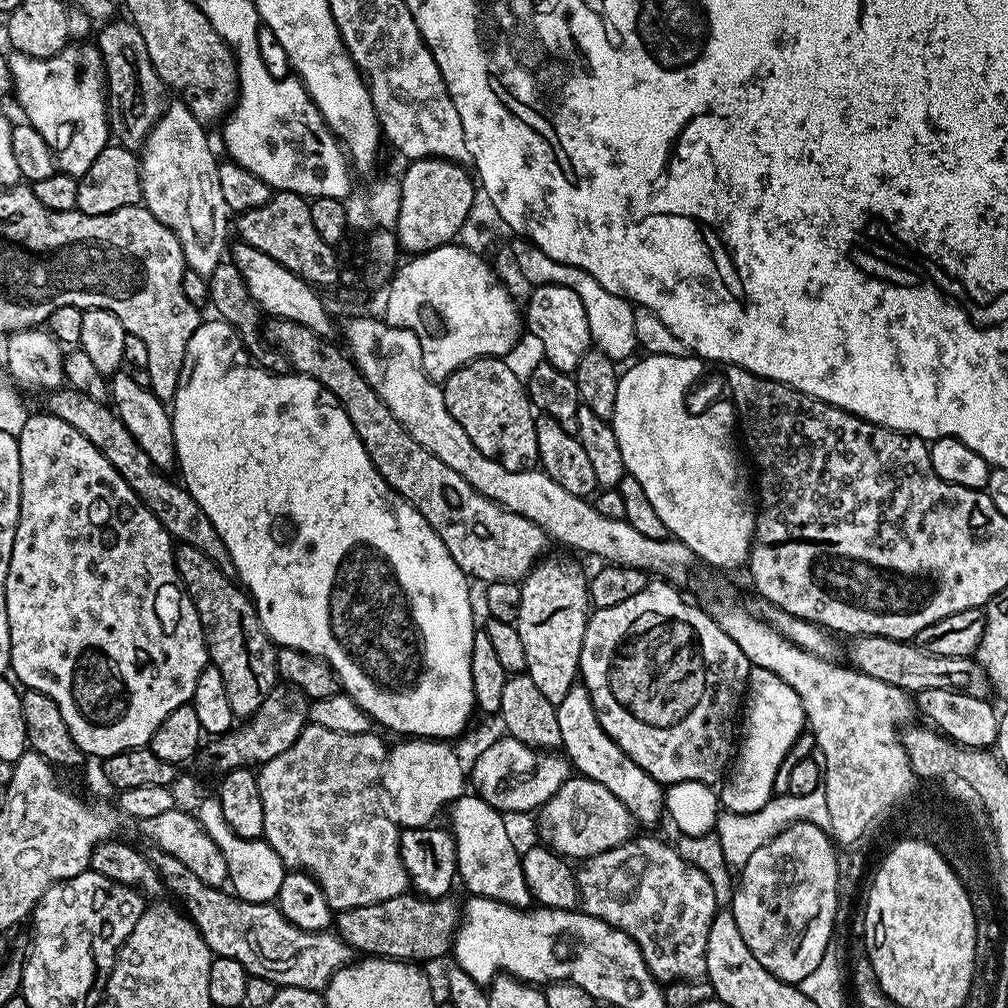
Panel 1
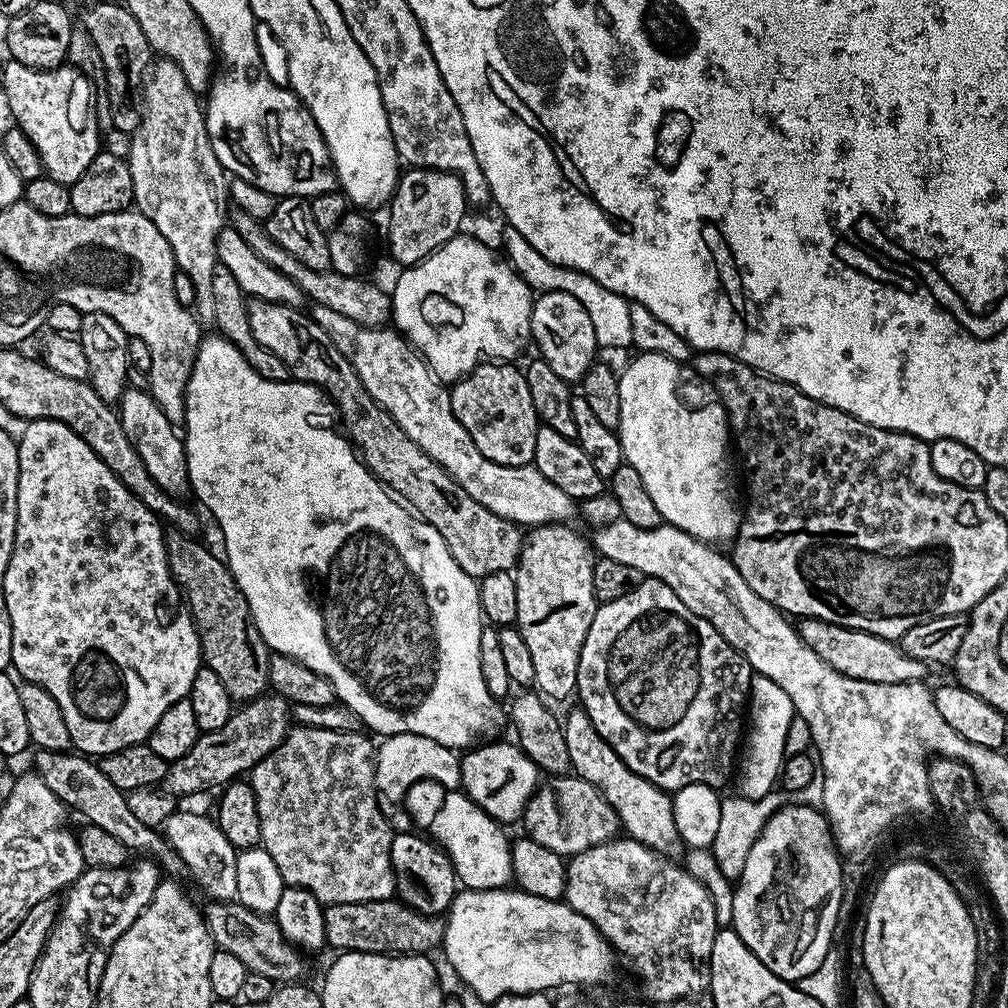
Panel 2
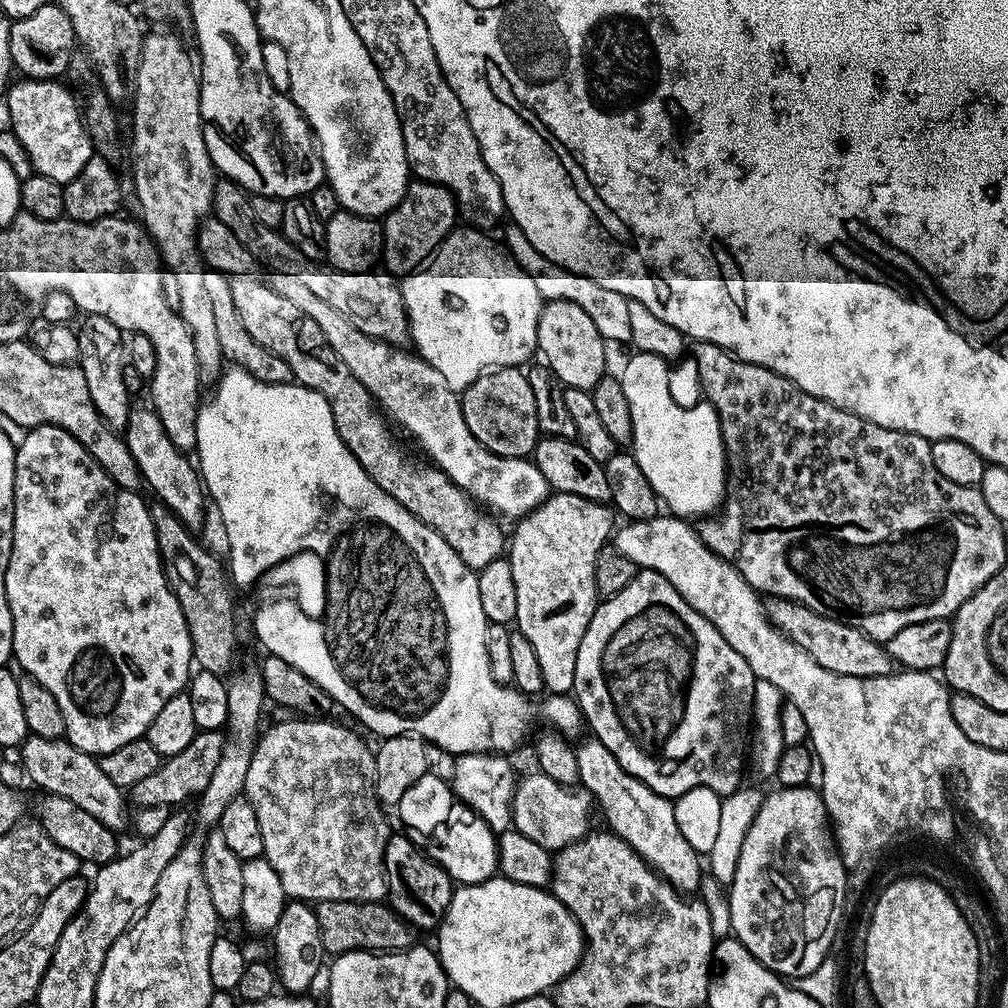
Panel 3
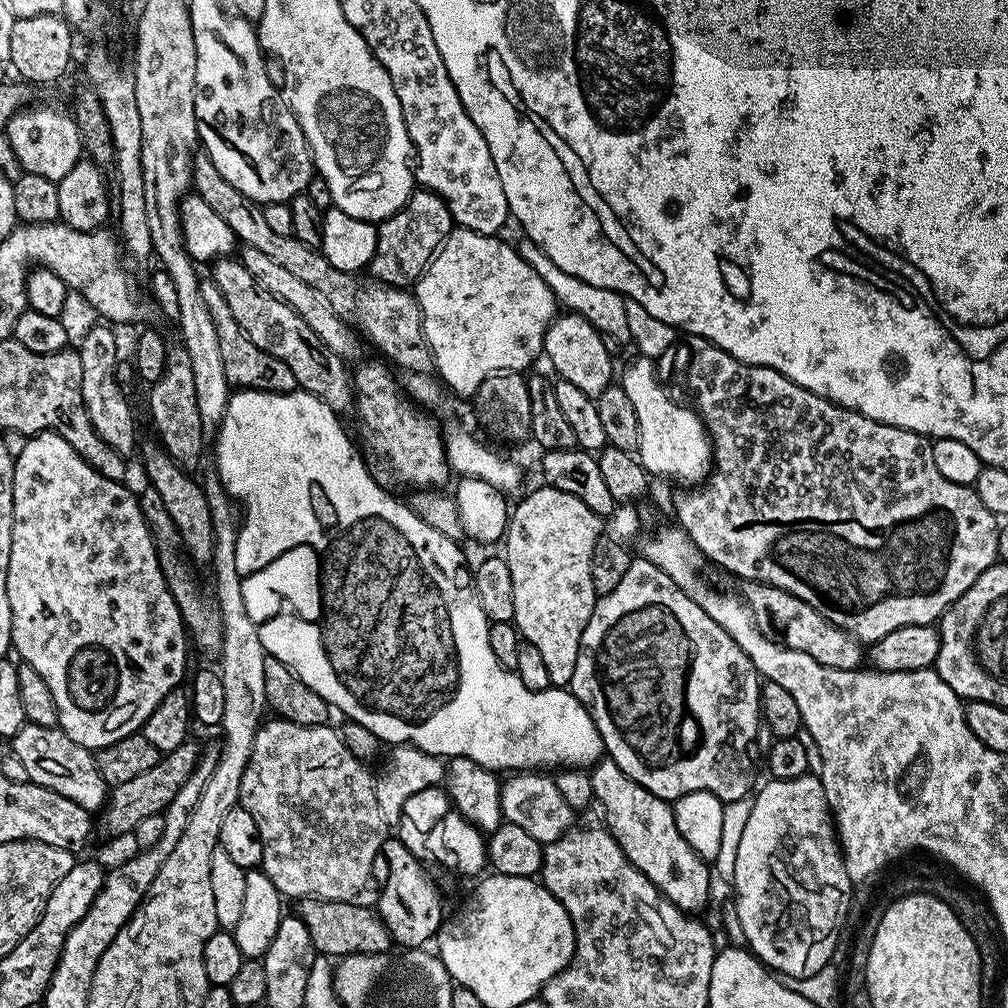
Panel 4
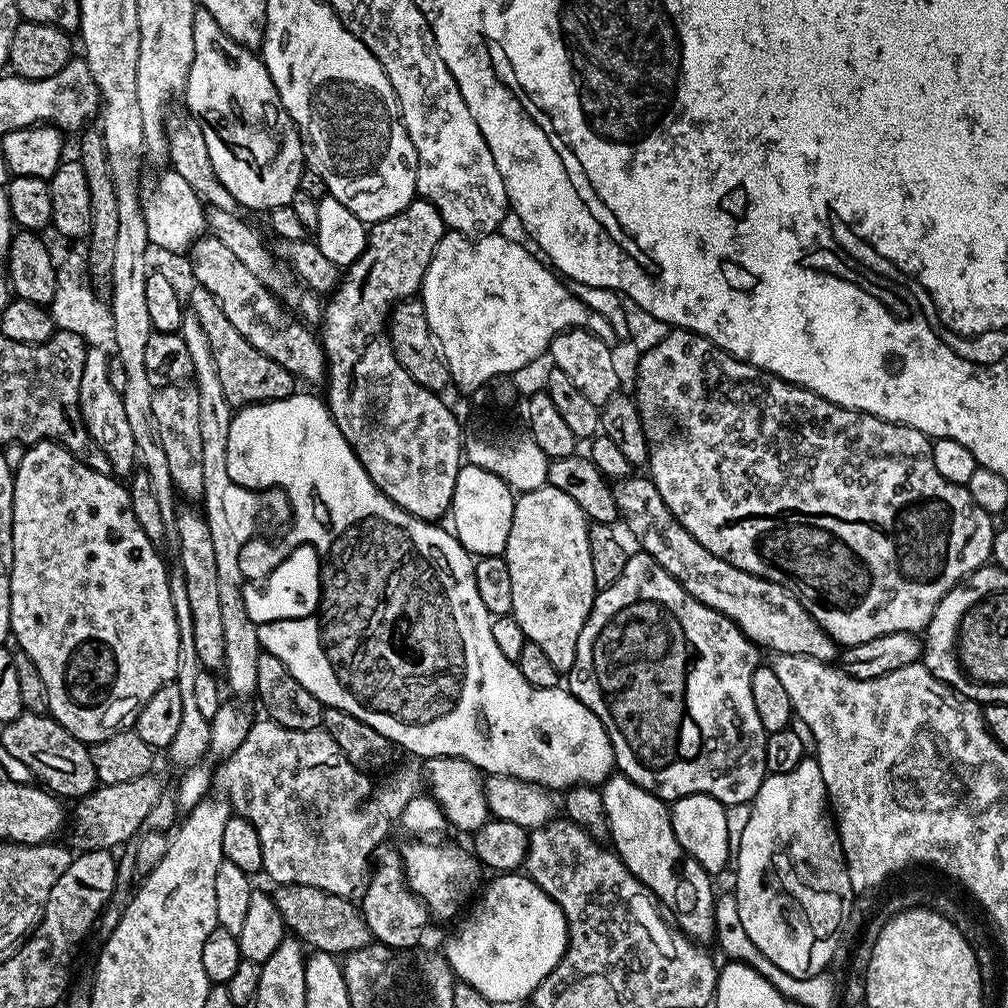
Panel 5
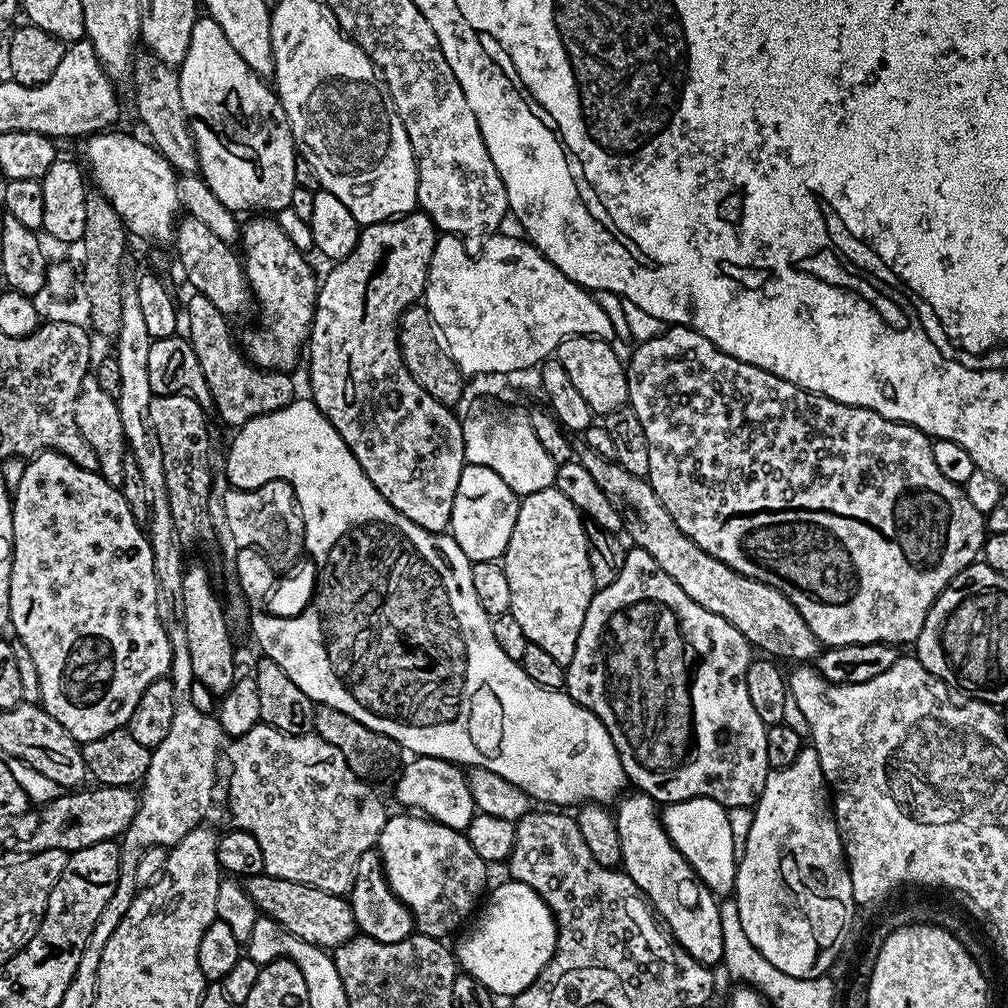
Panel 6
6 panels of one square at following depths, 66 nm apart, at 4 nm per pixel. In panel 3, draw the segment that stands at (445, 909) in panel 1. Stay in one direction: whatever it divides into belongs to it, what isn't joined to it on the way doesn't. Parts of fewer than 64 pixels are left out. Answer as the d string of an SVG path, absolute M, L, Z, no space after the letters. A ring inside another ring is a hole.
M322 900L315 905L318 930L322 934L322 947L333 957L344 952L402 952L413 947L414 929L406 923L387 903L371 900L358 903L357 900Z

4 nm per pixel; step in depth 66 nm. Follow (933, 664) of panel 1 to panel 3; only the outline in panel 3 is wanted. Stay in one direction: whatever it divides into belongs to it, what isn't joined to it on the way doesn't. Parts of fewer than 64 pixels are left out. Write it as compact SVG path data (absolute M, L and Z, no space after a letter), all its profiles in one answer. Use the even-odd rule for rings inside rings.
M769 596L763 601L764 612L768 620L783 636L790 638L818 666L826 666L834 674L853 676L854 678L870 678L871 676L891 676L894 665L887 647L881 641L871 640L867 634L857 628L846 626L834 618L826 618L810 606L799 604L793 600L783 600L780 596Z

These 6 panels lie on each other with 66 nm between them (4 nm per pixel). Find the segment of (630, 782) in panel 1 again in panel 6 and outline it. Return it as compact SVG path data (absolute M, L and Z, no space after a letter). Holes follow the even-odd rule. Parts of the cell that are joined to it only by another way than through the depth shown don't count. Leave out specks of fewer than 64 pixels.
M639 790L630 792L614 808L618 837L621 843L622 870L639 886L649 905L654 909L655 915L666 925L671 939L684 948L686 954L690 954L690 958L694 958L705 966L719 965L723 958L723 946L717 897L698 878L698 874L692 869L690 862L686 862L684 855L674 846L674 842L670 842L664 829L664 821L658 815L656 801Z

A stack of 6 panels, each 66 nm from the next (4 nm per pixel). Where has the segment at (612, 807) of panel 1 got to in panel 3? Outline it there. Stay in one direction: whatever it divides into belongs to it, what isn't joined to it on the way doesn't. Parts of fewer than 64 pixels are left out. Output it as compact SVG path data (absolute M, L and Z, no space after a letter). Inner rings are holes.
M533 771L533 776L519 777L516 793L512 799L512 828L515 831L526 834L526 838L538 842L538 846L547 848L549 852L555 854L561 848L570 846L578 842L583 836L587 836L592 824L592 812L594 813L594 801L591 792L584 791L583 787L568 787L560 785L553 778L548 778L542 771Z

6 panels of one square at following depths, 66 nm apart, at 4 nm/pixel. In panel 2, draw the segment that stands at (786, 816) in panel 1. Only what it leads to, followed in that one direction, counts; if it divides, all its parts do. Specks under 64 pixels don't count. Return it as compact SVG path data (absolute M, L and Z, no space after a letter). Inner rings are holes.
M817 774L803 790L786 791L774 788L760 799L746 799L744 796L734 794L732 798L725 797L720 804L718 831L715 835L710 851L715 854L715 860L728 879L738 880L745 869L746 858L749 857L750 847L760 837L766 821L773 813L788 804L810 805L811 808L820 808L824 804L823 793L824 778Z

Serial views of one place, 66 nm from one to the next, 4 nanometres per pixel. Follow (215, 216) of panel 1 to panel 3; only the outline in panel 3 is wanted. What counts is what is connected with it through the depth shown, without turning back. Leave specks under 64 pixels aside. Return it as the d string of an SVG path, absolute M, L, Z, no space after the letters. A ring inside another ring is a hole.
M149 31L145 35L134 85L136 113L132 116L132 148L130 144L132 184L136 187L136 200L140 203L139 219L151 236L152 243L156 245L163 267L178 278L181 298L178 311L190 330L190 338L194 338L194 354L198 354L201 381L212 382L217 379L220 366L223 367L226 361L222 354L222 345L218 342L212 303L209 301L204 281L206 265L200 255L198 233L202 221L212 212L212 195L216 189L218 173L212 166L212 159L204 141L204 125L200 122L200 81L197 65L193 57L192 60L188 57L183 42L168 33L171 31L156 31L160 32Z

